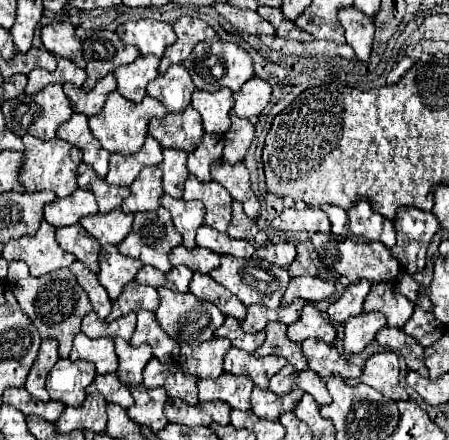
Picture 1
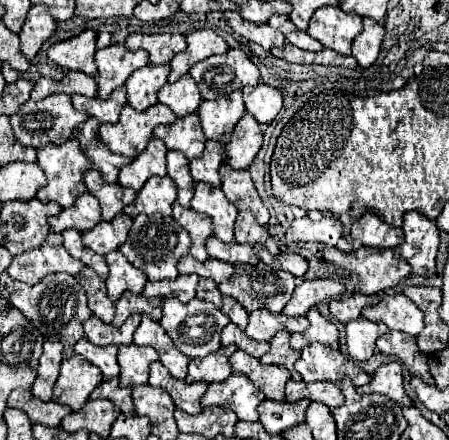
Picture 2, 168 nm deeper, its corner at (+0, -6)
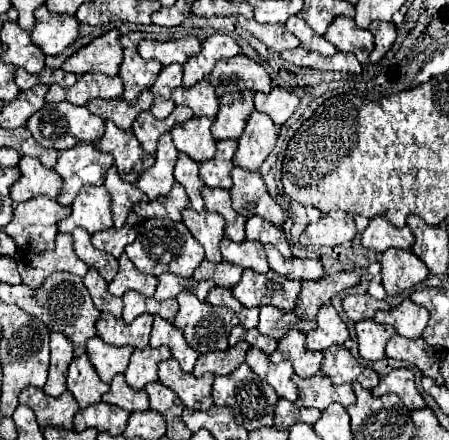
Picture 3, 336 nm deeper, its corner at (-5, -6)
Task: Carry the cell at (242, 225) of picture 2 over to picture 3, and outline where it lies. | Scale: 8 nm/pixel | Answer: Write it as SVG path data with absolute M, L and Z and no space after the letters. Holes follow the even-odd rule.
M251 216L245 224L247 240L257 240L261 244L279 244L285 240L285 234L279 226L263 220L261 216Z

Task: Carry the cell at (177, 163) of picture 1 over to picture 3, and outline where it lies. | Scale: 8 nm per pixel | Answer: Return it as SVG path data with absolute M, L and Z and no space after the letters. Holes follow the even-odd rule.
M179 154L177 162L175 162L175 178L187 190L191 208L203 212L203 198L201 198L203 182L201 182L197 170L199 170L199 164L195 160L191 160L187 154Z

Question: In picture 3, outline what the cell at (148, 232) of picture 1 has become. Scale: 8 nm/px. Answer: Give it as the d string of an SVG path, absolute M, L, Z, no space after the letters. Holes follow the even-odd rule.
M155 218L155 220L145 220L143 230L135 238L133 244L125 248L125 254L131 258L135 268L143 274L151 276L161 276L163 272L171 272L177 276L191 276L193 270L203 262L205 254L199 242L191 236L187 226L183 222L173 222L167 218Z

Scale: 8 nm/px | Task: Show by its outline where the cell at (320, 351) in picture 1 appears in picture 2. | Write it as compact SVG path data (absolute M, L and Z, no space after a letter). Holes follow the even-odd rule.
M310 344L302 350L302 358L298 360L296 370L302 374L304 382L340 382L344 377L352 380L362 369L355 366L338 348ZM354 369L356 373L353 375Z

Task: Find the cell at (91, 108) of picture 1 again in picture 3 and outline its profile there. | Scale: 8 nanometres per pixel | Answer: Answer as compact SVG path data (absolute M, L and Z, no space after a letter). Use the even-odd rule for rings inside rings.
M143 90L135 102L123 102L123 100L103 100L103 98L95 98L95 100L89 100L87 102L87 108L103 118L103 120L111 120L115 122L117 128L121 130L131 130L131 124L135 120L135 116L143 110L149 110L151 106L151 92L149 90Z

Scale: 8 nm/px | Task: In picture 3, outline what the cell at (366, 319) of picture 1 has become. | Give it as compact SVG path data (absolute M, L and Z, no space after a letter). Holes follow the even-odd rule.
M363 320L355 324L359 356L367 362L375 362L385 358L385 344L395 334L395 328L387 324L377 324L375 320Z

